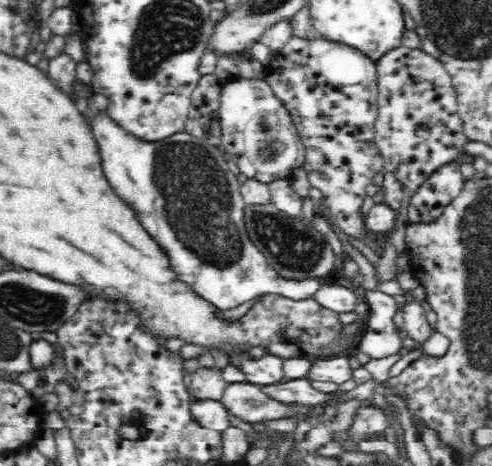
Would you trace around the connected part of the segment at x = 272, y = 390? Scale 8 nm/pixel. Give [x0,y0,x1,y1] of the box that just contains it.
[259,377,343,406]

